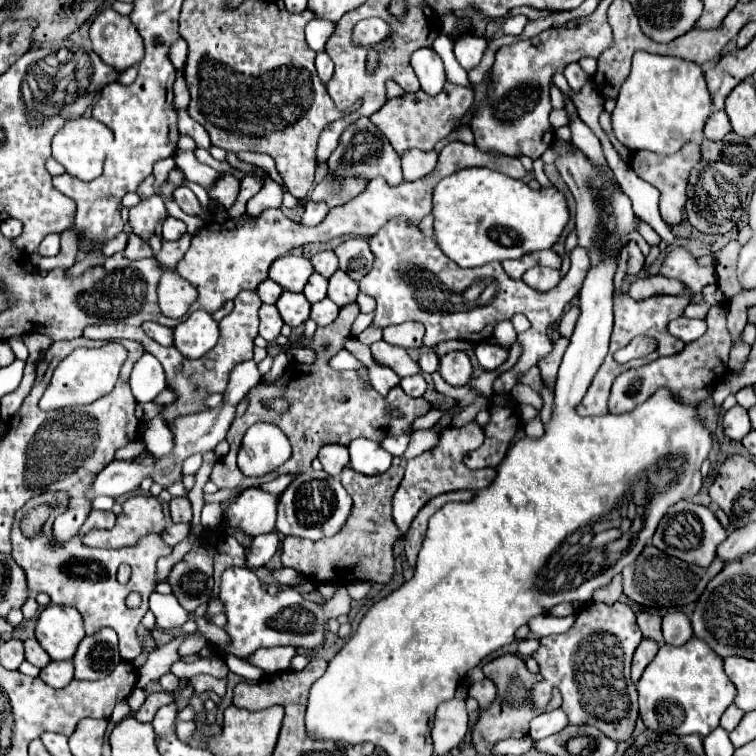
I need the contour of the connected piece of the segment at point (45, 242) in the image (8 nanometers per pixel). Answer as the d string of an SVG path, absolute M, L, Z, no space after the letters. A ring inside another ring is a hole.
M46 235L38 247L38 255L42 257L58 255L58 251L60 251L60 235Z

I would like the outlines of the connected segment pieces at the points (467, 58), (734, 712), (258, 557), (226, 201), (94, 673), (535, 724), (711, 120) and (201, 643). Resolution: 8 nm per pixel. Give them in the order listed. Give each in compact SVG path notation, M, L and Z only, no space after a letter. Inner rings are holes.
M460 17L460 25L464 27L462 33L458 33L452 43L454 43L454 55L456 55L456 61L466 69L474 69L480 65L482 57L484 57L484 51L488 47L488 41L484 37L478 37L474 33L470 33L470 27L472 27L472 21L468 17Z
M730 705L730 707L724 711L720 725L722 725L726 731L732 731L732 729L740 723L740 719L742 719L742 717L744 717L744 711L742 711L742 709L738 709L736 705Z
M270 531L268 535L254 537L250 551L246 553L248 567L264 567L272 559L272 555L278 551L278 547L280 547L278 531Z
M220 177L216 187L210 191L212 199L218 199L226 209L236 201L240 189L240 181L236 177Z
M104 627L98 633L84 637L74 655L74 679L104 679L122 661L118 653L116 631Z
M554 709L554 711L542 711L538 717L534 717L530 721L530 737L534 741L550 737L558 731L562 731L568 725L568 719L564 715L562 709Z
M716 111L708 117L706 125L704 125L704 137L706 139L712 139L712 141L720 141L724 139L726 133L730 133L732 127L730 127L730 119L724 111Z
M190 636L180 645L178 653L181 657L197 654L206 645L206 639L201 636Z

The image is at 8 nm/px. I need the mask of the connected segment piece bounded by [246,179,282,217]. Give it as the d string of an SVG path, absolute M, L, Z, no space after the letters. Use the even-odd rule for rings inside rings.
M268 179L266 185L262 187L262 191L248 201L246 213L252 215L252 217L256 217L264 209L268 209L268 207L280 207L280 205L282 205L282 189L280 189L280 185L274 179Z

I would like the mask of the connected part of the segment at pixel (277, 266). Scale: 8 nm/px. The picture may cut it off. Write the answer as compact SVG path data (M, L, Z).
M284 255L276 259L270 267L268 277L276 281L282 289L292 291L292 293L302 293L308 277L314 273L312 263L304 257L294 257L294 255Z

